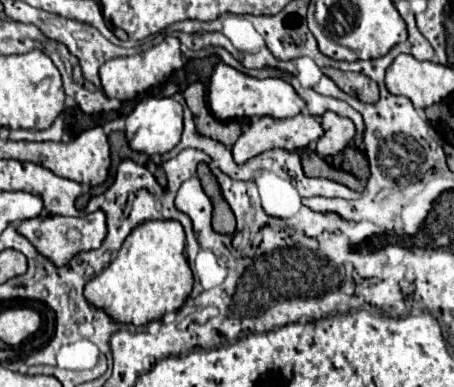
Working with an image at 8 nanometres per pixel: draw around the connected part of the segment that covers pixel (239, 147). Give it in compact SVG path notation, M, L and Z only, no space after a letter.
M297 114L293 118L285 118L285 120L275 120L275 118L255 118L251 124L245 126L243 134L239 136L239 140L235 142L233 146L233 160L237 164L245 164L247 160L259 156L261 152L265 150L271 150L271 148L283 148L285 152L297 152L297 150L303 150L307 148L311 142L315 142L317 138L323 136L323 128L319 124L319 118L315 116L305 116L305 114Z

